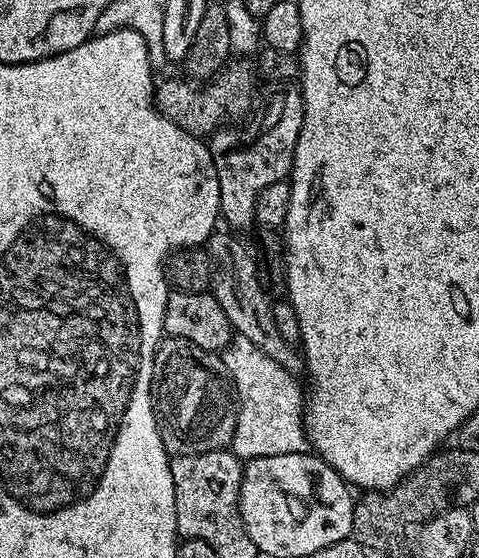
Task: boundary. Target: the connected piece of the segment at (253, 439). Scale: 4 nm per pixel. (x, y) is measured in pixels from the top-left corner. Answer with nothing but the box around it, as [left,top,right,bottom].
[221,336,309,460]

